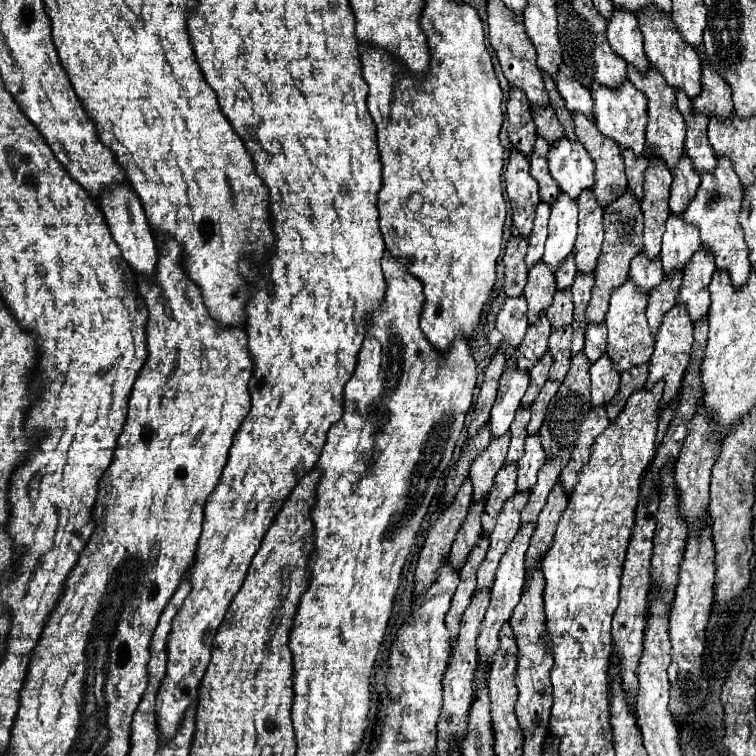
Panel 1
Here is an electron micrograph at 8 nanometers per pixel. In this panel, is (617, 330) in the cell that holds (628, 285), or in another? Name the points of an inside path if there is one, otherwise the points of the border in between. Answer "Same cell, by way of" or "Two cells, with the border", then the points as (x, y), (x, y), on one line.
Same cell, by way of (618, 322)

